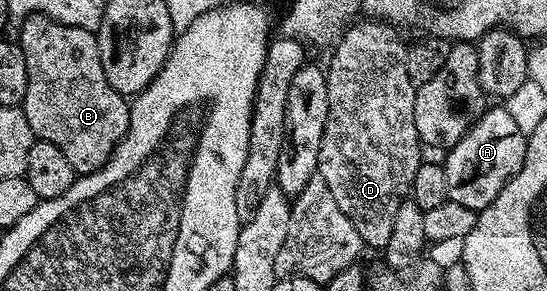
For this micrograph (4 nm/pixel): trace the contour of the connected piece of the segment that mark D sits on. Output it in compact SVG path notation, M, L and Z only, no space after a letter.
M363 18L360 24L353 24L338 37L331 65L325 68L329 118L325 122L325 134L321 134L317 175L325 178L325 186L329 194L333 194L333 202L337 202L337 206L341 206L341 214L353 222L353 230L357 230L364 245L368 249L383 250L393 234L393 218L397 218L397 210L408 199L411 183L421 163L421 141L417 122L413 122L417 86L409 82L409 70L405 66L407 44L395 33L398 32L396 25L374 18Z

